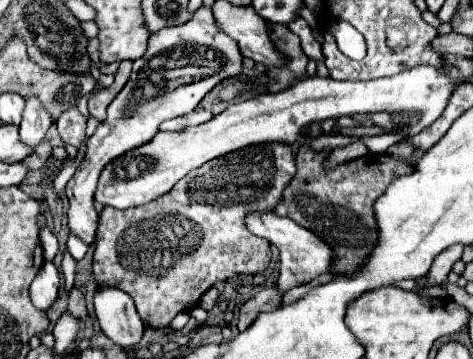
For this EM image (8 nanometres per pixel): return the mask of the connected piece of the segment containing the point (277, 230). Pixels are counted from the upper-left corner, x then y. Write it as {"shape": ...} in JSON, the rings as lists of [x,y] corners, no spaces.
{"shape":[[[251,213],[245,219],[247,227],[253,231],[253,235],[265,237],[269,243],[273,243],[279,249],[279,261],[281,261],[281,277],[277,281],[277,291],[279,293],[287,293],[293,287],[311,283],[313,279],[317,279],[323,273],[331,271],[333,265],[333,249],[315,233],[311,233],[309,229],[303,229],[299,225],[295,225],[291,219],[287,217],[279,217],[275,213]]]}

